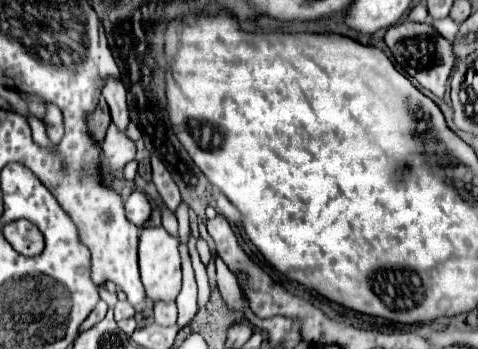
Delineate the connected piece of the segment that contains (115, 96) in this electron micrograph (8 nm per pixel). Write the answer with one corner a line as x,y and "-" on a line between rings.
108,78
104,88
102,88
102,96
106,98
110,112
112,112
112,120
118,124
120,130
126,130
126,124
130,122
128,118
128,106
126,106
126,90
124,84
116,78

